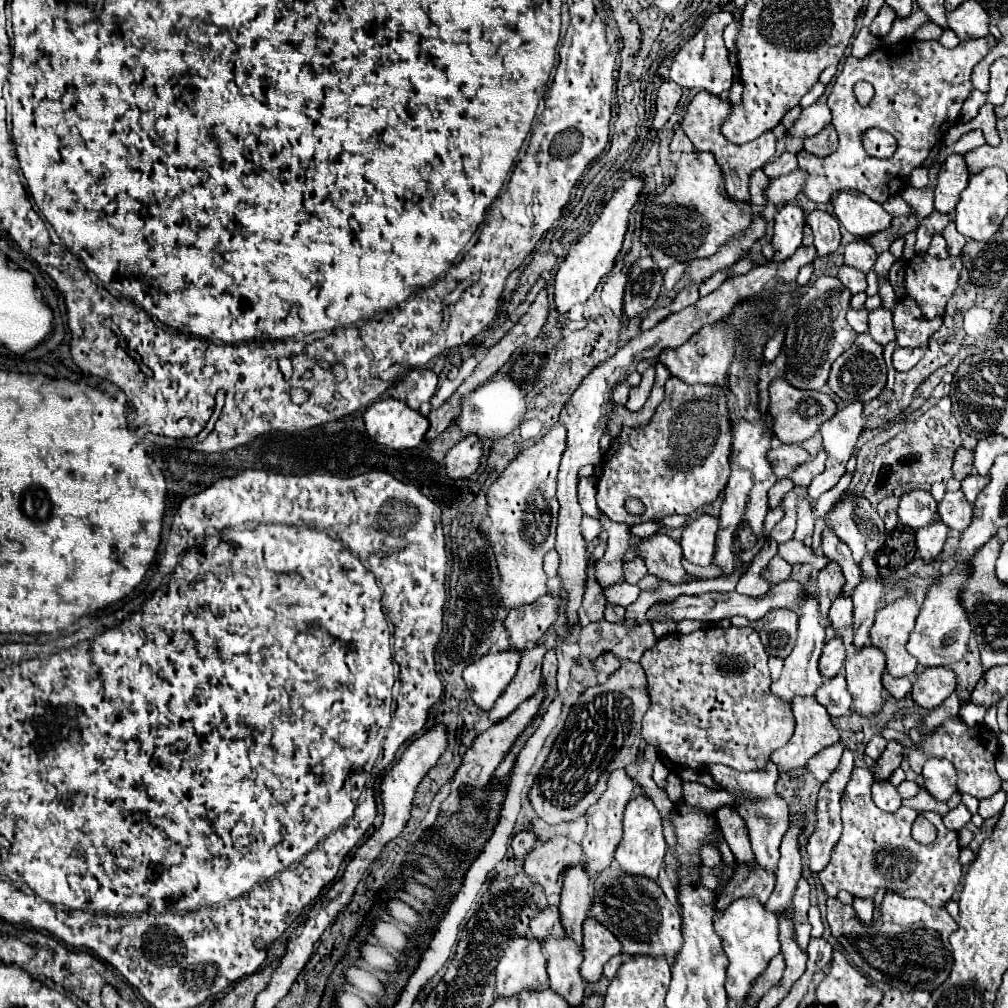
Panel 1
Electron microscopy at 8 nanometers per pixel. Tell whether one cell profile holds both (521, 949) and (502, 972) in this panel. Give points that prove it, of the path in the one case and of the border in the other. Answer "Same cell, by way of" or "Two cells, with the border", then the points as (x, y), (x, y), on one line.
Same cell, by way of (515, 963)

